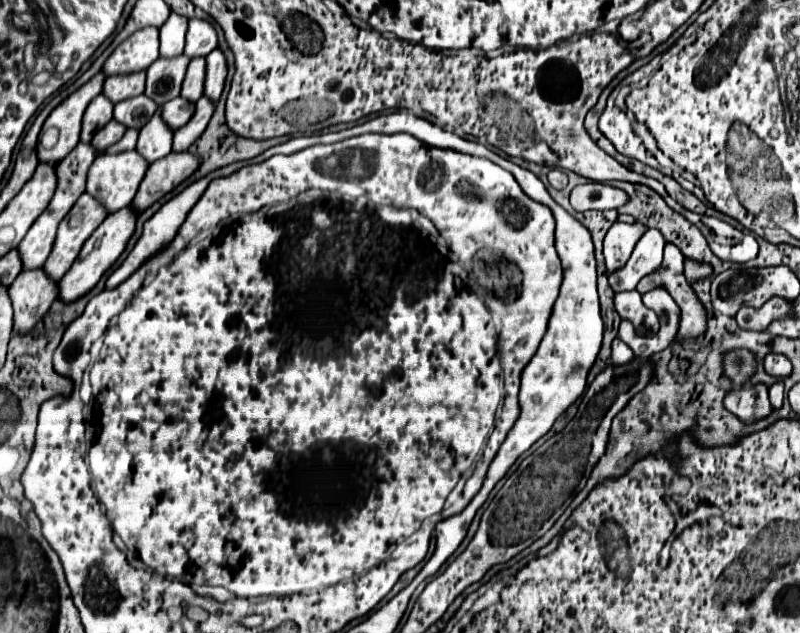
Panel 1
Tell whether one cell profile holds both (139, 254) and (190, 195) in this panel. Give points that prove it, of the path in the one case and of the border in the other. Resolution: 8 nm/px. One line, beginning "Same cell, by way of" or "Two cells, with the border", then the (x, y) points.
Same cell, by way of (152, 239)

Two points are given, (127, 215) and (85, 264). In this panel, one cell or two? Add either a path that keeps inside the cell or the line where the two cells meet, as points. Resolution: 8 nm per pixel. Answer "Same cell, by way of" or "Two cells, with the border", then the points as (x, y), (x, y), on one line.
Same cell, by way of (111, 245)

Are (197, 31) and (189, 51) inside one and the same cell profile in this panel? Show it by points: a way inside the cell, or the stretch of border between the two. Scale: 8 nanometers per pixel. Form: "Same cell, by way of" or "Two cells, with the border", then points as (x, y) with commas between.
Same cell, by way of (194, 41)

